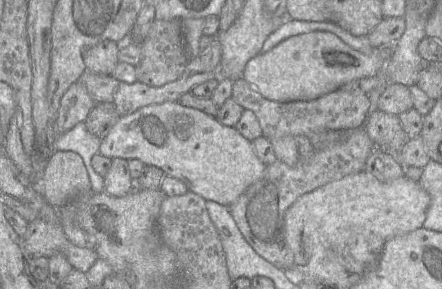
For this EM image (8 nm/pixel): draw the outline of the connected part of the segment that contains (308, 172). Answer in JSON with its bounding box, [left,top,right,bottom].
[228,128,376,271]

